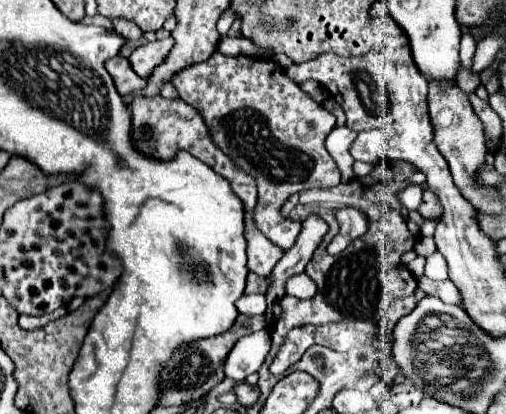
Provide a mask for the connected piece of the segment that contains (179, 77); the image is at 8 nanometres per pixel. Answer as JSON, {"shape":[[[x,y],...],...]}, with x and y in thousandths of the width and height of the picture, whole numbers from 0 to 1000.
{"shape":[[[427,123],[411,147],[348,176],[340,205],[356,225],[356,239],[387,258],[403,283],[423,345],[451,379],[458,379],[474,408],[510,437],[510,490],[502,514],[506,553],[518,558],[526,577],[549,592],[557,606],[569,606],[593,563],[593,534],[577,534],[557,519],[557,495],[565,481],[589,461],[617,452],[656,452],[672,442],[672,413],[640,355],[640,336],[660,312],[664,283],[625,249],[609,225],[601,225],[593,205],[573,196],[573,186],[561,176],[561,162],[538,143],[518,147],[518,138],[451,138]]]}

